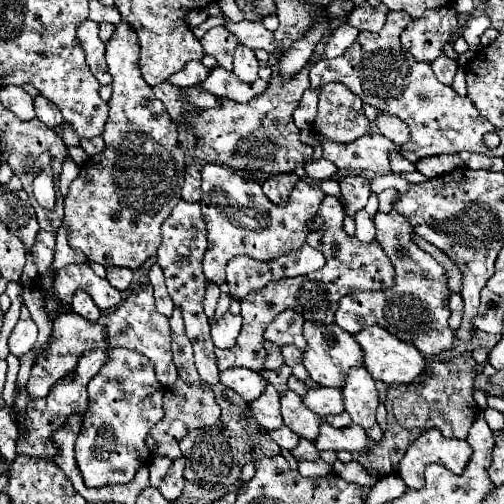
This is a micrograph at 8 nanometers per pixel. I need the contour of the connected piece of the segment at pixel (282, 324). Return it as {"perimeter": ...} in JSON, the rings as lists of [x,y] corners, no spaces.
{"perimeter":[[[285,309],[269,327],[265,329],[265,339],[273,341],[277,345],[297,345],[301,351],[305,349],[305,339],[303,339],[303,319],[295,311]]]}

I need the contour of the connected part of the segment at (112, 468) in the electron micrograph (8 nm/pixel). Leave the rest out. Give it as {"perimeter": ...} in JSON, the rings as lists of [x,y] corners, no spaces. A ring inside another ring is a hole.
{"perimeter":[[[115,347],[101,371],[89,381],[89,409],[83,417],[79,437],[75,441],[75,461],[87,487],[107,487],[129,483],[141,465],[149,463],[145,437],[161,419],[161,399],[165,387],[157,381],[153,363],[145,355]]]}

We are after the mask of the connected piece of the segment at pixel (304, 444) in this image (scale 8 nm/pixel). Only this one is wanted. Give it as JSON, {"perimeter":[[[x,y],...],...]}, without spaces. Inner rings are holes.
{"perimeter":[[[299,439],[297,447],[293,449],[291,455],[293,455],[297,461],[299,461],[299,459],[307,459],[307,461],[317,461],[317,459],[319,459],[319,451],[317,451],[315,445],[313,445],[311,441],[307,441],[307,439]]]}

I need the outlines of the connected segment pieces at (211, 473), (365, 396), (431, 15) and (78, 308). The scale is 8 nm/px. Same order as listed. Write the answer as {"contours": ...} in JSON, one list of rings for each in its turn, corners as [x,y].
{"contours":[[[[221,383],[217,385],[215,399],[217,399],[217,405],[221,407],[219,419],[211,427],[189,431],[181,439],[179,447],[181,447],[181,455],[187,461],[185,479],[189,483],[195,483],[205,489],[229,491],[231,487],[235,487],[243,465],[259,461],[263,457],[277,457],[281,449],[277,447],[277,443],[273,443],[269,433],[253,419],[249,411],[249,403],[245,403],[241,395],[237,395],[233,389]]],[[[353,367],[353,371],[349,371],[341,387],[341,393],[345,401],[345,411],[351,415],[353,423],[361,425],[363,429],[373,427],[379,397],[377,397],[375,381],[365,367]]],[[[439,7],[437,11],[425,11],[419,19],[411,23],[401,33],[401,45],[411,51],[417,61],[431,63],[443,53],[445,41],[457,29],[457,13],[453,7]]],[[[77,291],[77,295],[73,297],[71,309],[73,309],[73,313],[77,313],[77,315],[93,321],[93,323],[101,317],[101,311],[97,309],[97,305],[93,303],[93,299],[85,291]]]]}

